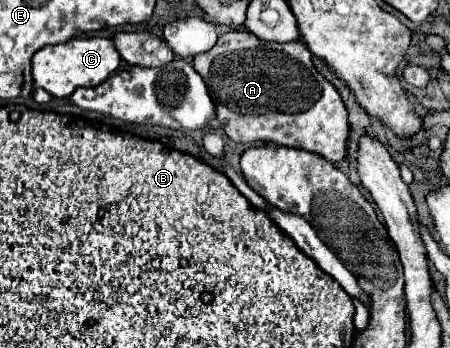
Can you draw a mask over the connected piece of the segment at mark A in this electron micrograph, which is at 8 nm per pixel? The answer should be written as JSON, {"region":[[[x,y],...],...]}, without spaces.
{"region":[[[229,30],[219,36],[217,44],[207,54],[197,54],[193,58],[193,68],[203,76],[215,104],[215,118],[223,124],[225,134],[233,142],[263,142],[305,148],[319,152],[329,162],[341,162],[347,156],[347,110],[335,86],[325,80],[313,66],[311,52],[303,42],[263,42],[245,30]]]}

